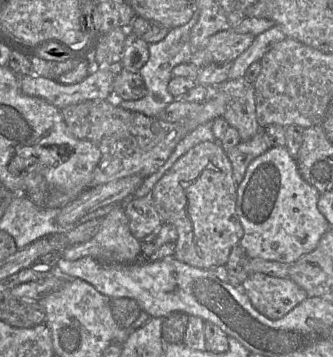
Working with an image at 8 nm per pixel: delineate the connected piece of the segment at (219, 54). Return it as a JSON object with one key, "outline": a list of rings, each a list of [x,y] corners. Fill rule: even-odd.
{"outline":[[[229,29],[210,36],[204,48],[211,53],[213,62],[232,63],[254,39],[255,36],[252,34],[240,34]]]}

